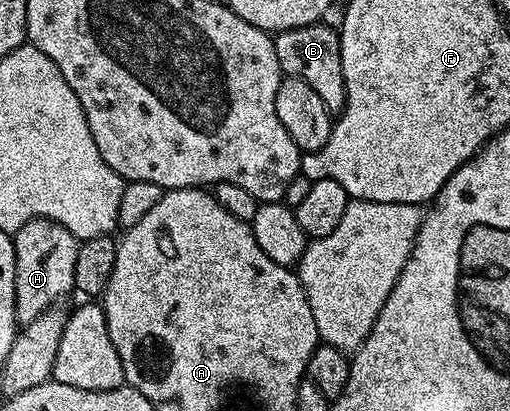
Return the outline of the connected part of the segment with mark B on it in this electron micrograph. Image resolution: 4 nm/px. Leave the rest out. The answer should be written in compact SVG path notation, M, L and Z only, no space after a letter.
M325 22L299 26L295 30L279 32L273 36L275 58L279 58L279 66L285 76L297 76L319 98L323 98L323 106L327 106L330 114L345 111L345 83L343 82L343 58L341 57L341 38L336 27L328 28Z

